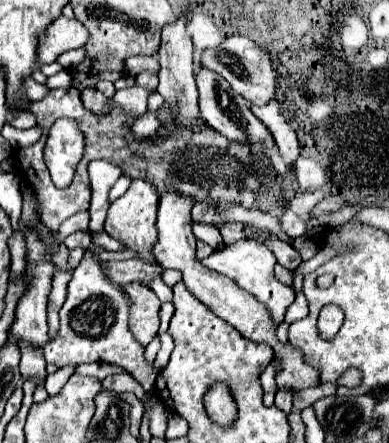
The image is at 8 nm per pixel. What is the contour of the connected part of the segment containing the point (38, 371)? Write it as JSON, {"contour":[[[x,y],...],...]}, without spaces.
{"contour":[[[16,339],[20,351],[22,351],[22,361],[20,361],[20,373],[24,377],[36,377],[36,385],[44,383],[46,377],[46,361],[44,361],[44,349],[34,347],[28,341]]]}

